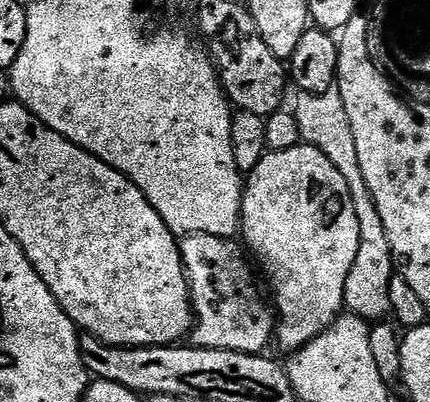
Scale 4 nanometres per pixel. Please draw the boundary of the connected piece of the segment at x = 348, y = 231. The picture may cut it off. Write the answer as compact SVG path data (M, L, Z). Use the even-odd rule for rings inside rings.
M301 145L285 151L269 151L262 161L258 161L258 169L247 172L240 226L247 250L254 259L256 254L272 282L272 295L276 298L274 311L278 316L278 343L280 339L280 347L287 353L301 351L345 310L346 279L358 256L360 239L358 215L346 178L316 147Z

